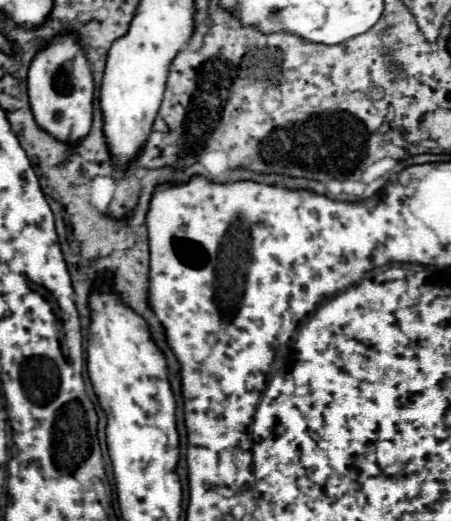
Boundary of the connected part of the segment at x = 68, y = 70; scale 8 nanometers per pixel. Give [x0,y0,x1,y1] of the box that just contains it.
[28,35,94,145]

